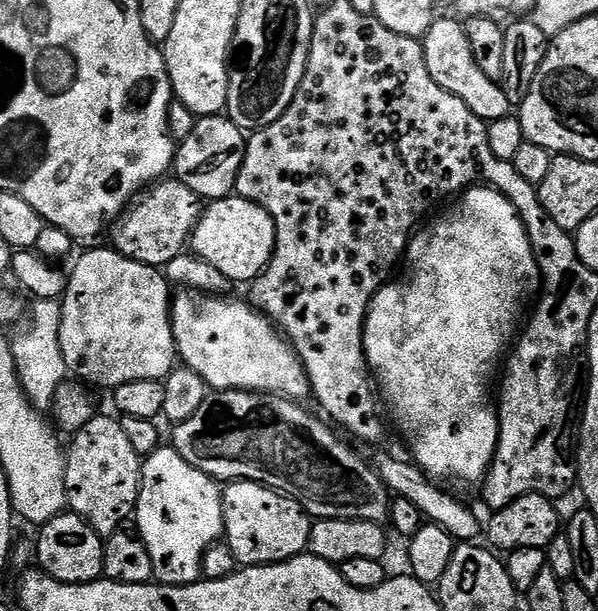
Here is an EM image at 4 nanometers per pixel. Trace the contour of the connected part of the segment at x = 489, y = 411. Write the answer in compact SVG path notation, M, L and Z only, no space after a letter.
M473 186L467 189L456 203L451 205L451 207L453 206L452 212L438 217L433 224L425 223L423 225L423 228L425 227L424 233L422 233L422 228L419 234L413 235L409 240L406 264L408 260L412 269L408 272L408 280L400 280L397 284L388 282L383 288L377 290L372 304L368 307L368 318L364 322L364 356L368 359L368 367L383 403L385 400L389 410L392 411L393 422L400 427L401 434L408 439L408 444L412 447L413 457L411 456L411 459L416 467L421 468L425 476L437 482L452 479L457 480L460 484L479 485L488 469L491 468L492 459L496 457L496 447L500 437L500 414L494 403L494 388L488 385L488 379L495 374L496 367L498 367L498 372L506 349L513 343L514 337L521 327L520 315L523 314L524 308L520 303L532 291L534 291L533 293L537 291L540 280L540 263L536 260L536 251L532 248L528 231L518 210L498 190L487 186Z

